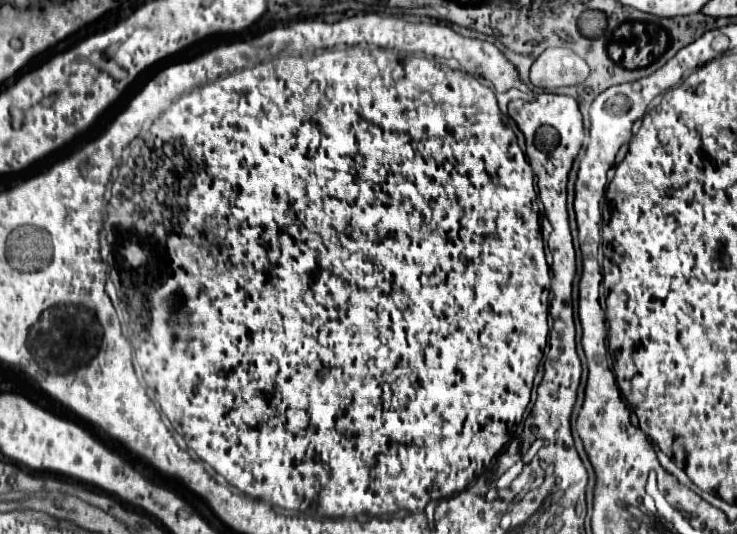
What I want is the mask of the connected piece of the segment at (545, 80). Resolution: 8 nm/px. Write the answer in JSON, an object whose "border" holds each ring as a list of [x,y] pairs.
{"border":[[[554,47],[546,49],[530,69],[530,81],[542,89],[572,87],[584,83],[588,77],[588,65],[572,49]]]}

